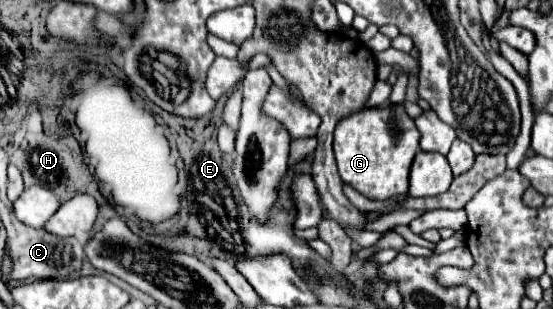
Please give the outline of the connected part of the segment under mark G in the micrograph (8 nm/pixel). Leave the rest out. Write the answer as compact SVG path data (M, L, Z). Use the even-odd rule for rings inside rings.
M403 105L383 109L363 109L345 117L335 129L335 159L343 183L357 189L367 199L385 201L409 191L409 169L419 145L419 133Z

